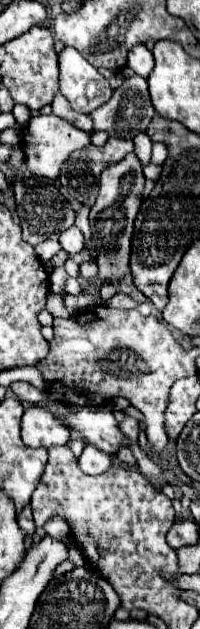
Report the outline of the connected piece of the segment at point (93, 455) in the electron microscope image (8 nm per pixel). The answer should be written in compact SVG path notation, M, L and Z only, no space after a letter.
M86 445L80 459L78 459L78 463L80 463L80 469L84 473L100 475L100 473L106 473L110 469L112 457L108 453L104 453L104 451L92 447L92 445Z

